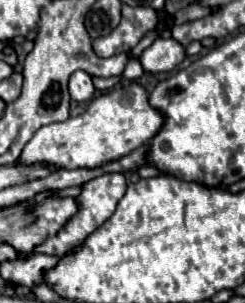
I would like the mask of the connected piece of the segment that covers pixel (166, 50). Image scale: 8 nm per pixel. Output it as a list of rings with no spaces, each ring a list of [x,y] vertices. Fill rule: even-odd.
[[[157,38],[139,60],[147,72],[169,72],[185,60],[185,46],[173,38]]]

